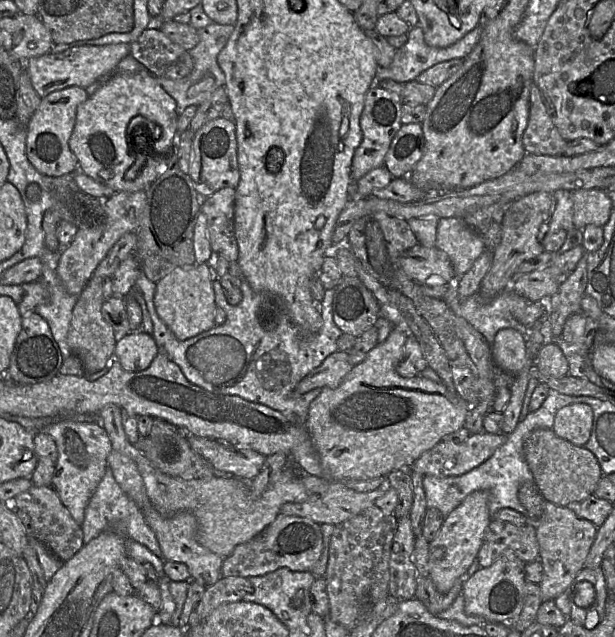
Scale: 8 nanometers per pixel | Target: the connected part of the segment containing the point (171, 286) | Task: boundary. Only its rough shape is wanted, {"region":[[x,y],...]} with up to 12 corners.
{"region":[[209,265],[156,283],[159,317],[178,340],[214,327]]}

